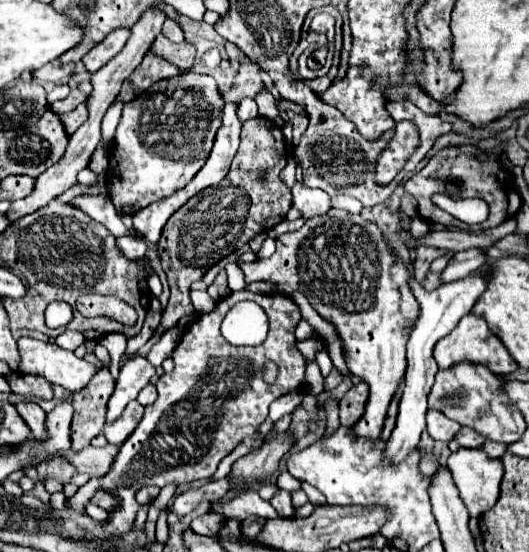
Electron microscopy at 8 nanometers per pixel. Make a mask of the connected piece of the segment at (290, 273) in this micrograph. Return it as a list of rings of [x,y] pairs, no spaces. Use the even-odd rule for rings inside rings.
[[[332,209],[322,221],[320,217],[310,219],[298,231],[280,235],[276,239],[276,253],[272,257],[256,259],[254,263],[240,263],[240,267],[244,271],[246,283],[270,281],[286,297],[292,297],[296,291],[300,291],[322,317],[330,319],[336,325],[336,331],[342,339],[342,353],[348,369],[370,387],[366,411],[352,425],[352,431],[358,437],[376,441],[382,433],[388,405],[406,371],[406,327],[418,315],[418,301],[414,299],[406,283],[410,279],[410,273],[406,265],[394,257],[392,247],[384,241],[380,229],[372,223],[366,223],[366,219],[362,219],[360,215]]]

